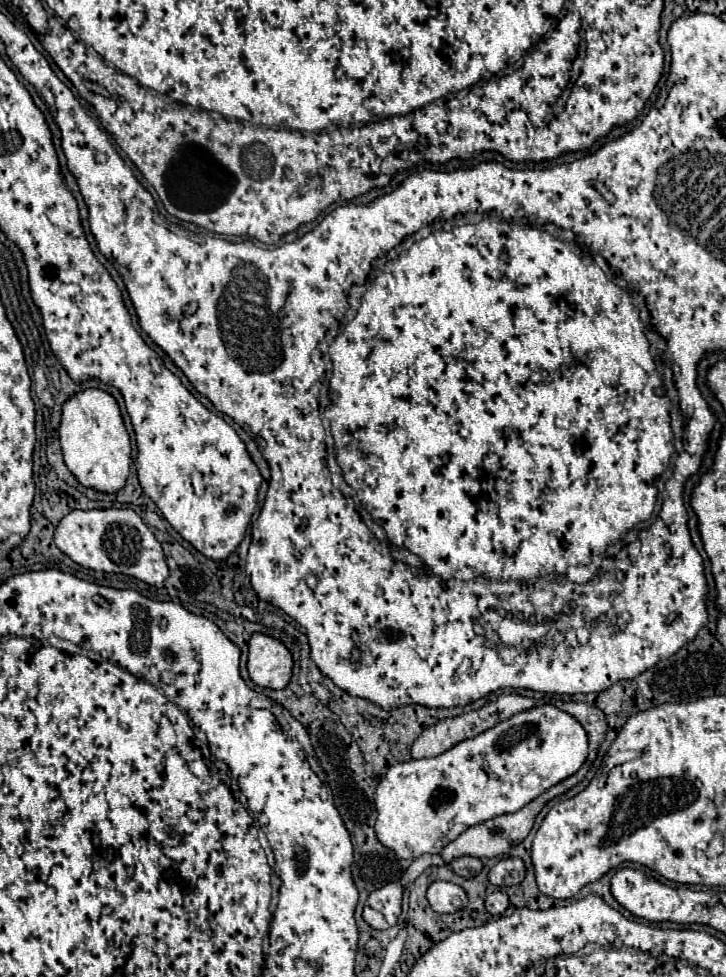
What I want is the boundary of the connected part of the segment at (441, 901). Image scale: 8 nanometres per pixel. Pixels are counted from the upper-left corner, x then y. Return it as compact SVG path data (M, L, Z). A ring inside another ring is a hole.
M433 882L427 890L427 900L433 912L439 912L439 914L459 912L467 906L465 890L451 882Z

